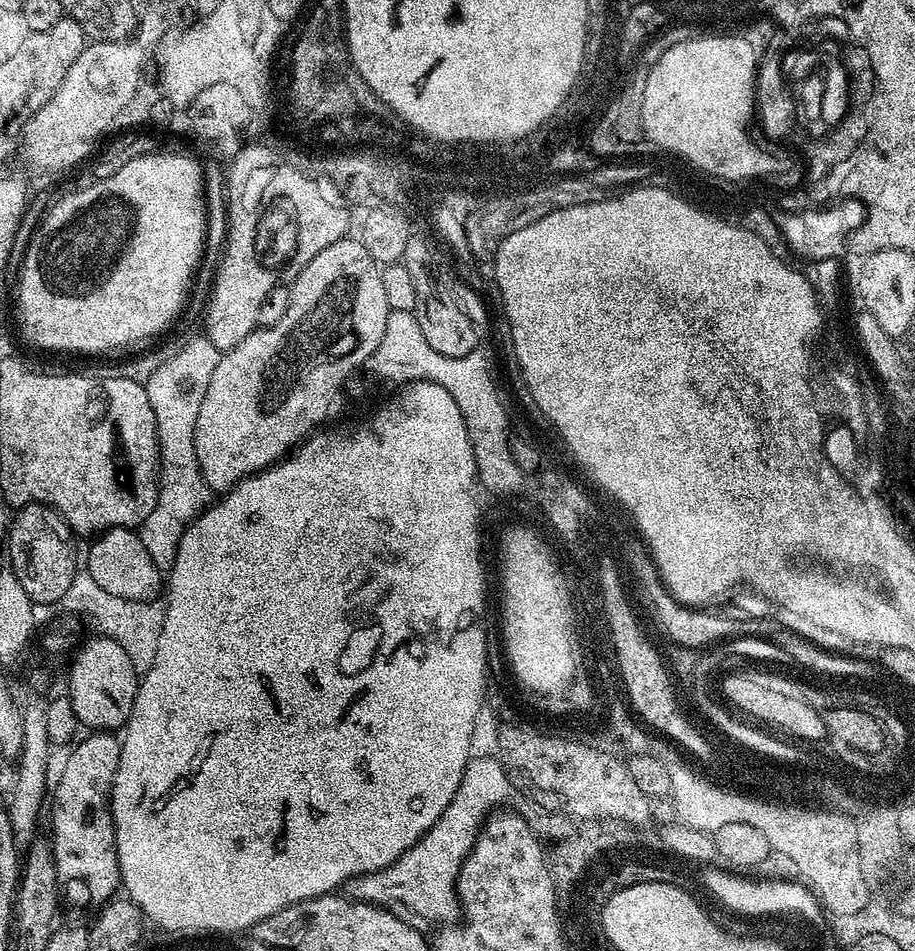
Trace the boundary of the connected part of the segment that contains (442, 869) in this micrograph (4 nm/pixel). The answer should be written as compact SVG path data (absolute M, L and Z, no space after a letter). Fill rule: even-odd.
M491 755L469 760L462 774L462 782L446 810L430 826L430 830L410 850L406 850L390 867L381 872L371 872L349 880L346 892L351 899L365 904L391 905L391 900L405 904L416 916L424 920L452 922L461 915L460 901L456 895L456 879L468 851L476 844L484 821L497 806L504 806L512 796L509 769L491 760Z

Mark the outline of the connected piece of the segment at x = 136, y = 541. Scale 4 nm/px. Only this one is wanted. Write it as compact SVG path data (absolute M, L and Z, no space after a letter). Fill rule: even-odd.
M110 528L101 533L86 556L85 573L89 583L114 597L134 601L157 601L164 590L164 572L146 550L137 531L128 528Z

